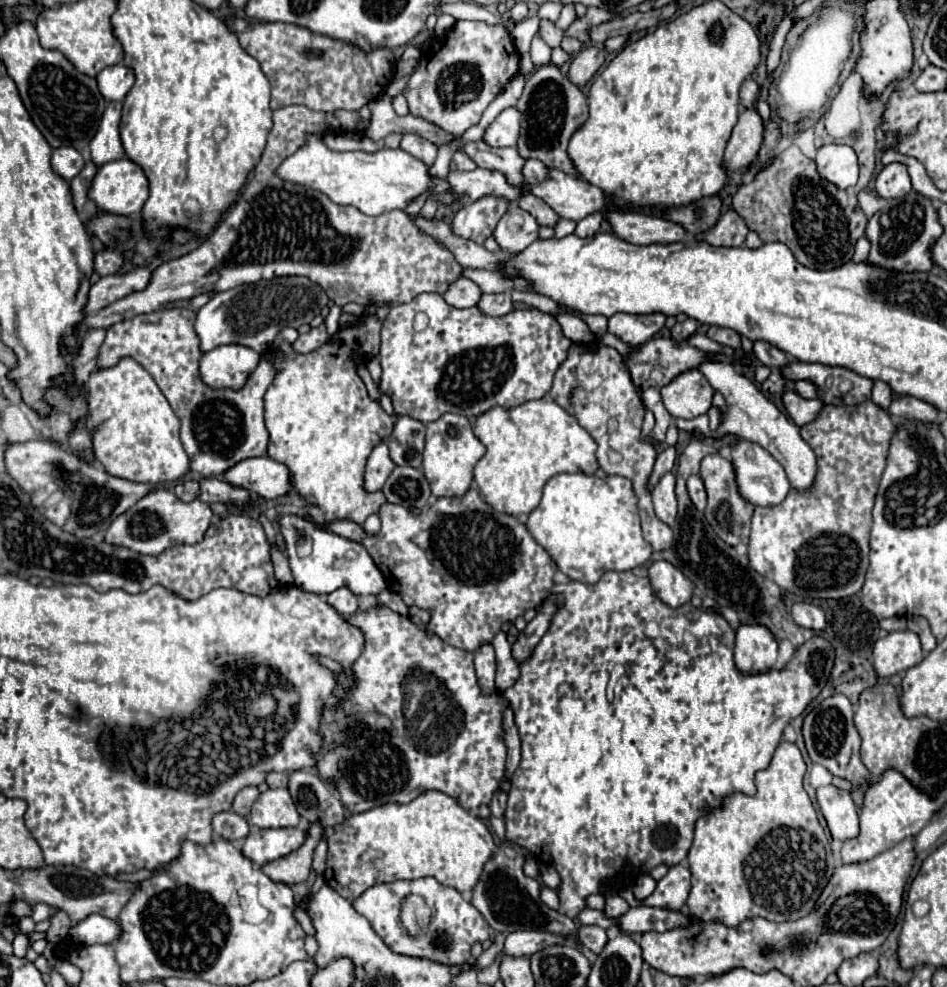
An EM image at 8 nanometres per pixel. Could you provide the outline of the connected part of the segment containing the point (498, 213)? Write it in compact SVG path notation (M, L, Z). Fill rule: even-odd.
M485 195L465 207L461 207L453 217L453 231L463 239L471 239L483 245L491 237L495 225L509 209L509 201L503 197Z

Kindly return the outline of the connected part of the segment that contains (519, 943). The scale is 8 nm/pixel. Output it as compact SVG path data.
M515 931L509 933L505 939L503 953L509 957L531 957L533 953L549 947L549 945L561 945L563 937L545 933L545 931Z

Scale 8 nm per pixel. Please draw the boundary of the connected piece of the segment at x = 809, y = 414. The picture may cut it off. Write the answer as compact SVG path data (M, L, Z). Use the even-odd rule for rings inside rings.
M787 391L783 395L783 403L785 403L789 417L795 421L797 427L811 423L819 415L819 411L825 407L825 403L821 399L803 399L795 391Z

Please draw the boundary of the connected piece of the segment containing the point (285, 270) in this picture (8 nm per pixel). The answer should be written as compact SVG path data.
M305 105L275 109L273 129L255 169L255 177L215 233L187 255L169 259L151 271L151 279L143 291L133 291L117 299L97 315L85 315L75 329L107 329L135 315L159 311L167 303L281 275L303 275L313 279L339 307L351 301L359 305L367 305L369 301L391 301L397 305L409 303L425 291L445 293L449 285L461 277L463 267L449 251L437 247L429 235L421 235L405 211L369 217L357 207L335 205L327 195L285 183L273 173L281 159L293 155L293 151L305 143L305 131L317 137L323 137L333 125L355 131L357 121L359 115L355 111L319 113Z

